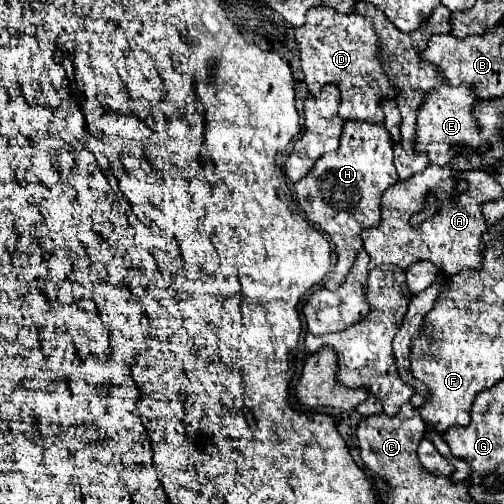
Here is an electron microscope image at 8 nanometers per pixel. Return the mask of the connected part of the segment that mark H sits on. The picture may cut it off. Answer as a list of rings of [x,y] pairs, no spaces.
[[[347,121],[341,145],[333,153],[325,153],[315,161],[311,171],[295,183],[295,195],[307,221],[325,231],[333,241],[337,265],[333,267],[325,287],[339,287],[349,275],[357,253],[363,249],[361,233],[381,223],[381,197],[387,187],[399,181],[393,165],[393,141],[383,125],[365,121]]]

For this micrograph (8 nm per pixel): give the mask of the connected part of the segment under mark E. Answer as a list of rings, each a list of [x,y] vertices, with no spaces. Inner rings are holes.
[[[441,85],[437,89],[433,89],[433,93],[427,95],[423,107],[417,113],[417,137],[415,137],[415,147],[417,151],[427,151],[431,163],[437,165],[449,165],[455,159],[473,159],[473,157],[483,157],[485,153],[491,151],[491,145],[487,141],[483,141],[477,133],[479,133],[479,125],[477,125],[477,117],[473,113],[473,105],[477,103],[477,95],[473,87],[467,85],[459,85],[459,87],[451,87],[451,85]]]

